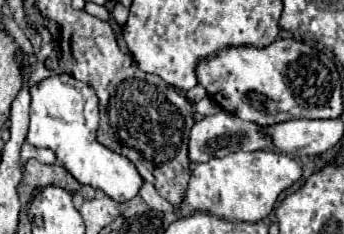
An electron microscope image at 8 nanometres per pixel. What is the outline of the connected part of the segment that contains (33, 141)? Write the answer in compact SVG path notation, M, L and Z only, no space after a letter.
M61 74L37 82L31 88L31 122L27 142L37 148L53 150L57 160L81 184L99 188L117 202L131 200L133 196L137 196L143 178L125 156L115 154L109 148L101 146L101 142L97 142L97 130L91 130L83 118L83 104L83 94L73 76Z

